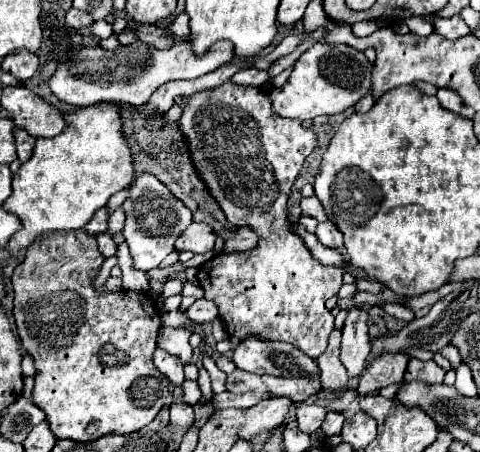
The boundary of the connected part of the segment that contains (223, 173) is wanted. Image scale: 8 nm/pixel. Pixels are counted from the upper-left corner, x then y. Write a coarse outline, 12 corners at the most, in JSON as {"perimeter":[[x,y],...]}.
{"perimeter":[[228,81],[178,101],[256,249],[200,267],[226,331],[320,357],[344,273],[288,221],[314,131]]}

